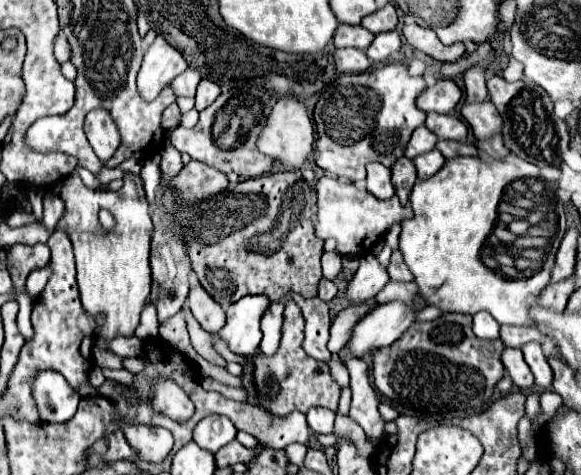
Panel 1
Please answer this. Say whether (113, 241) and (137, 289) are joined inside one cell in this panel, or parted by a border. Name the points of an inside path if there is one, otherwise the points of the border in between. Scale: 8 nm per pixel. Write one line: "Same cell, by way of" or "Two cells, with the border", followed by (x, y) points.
Same cell, by way of (132, 265)

